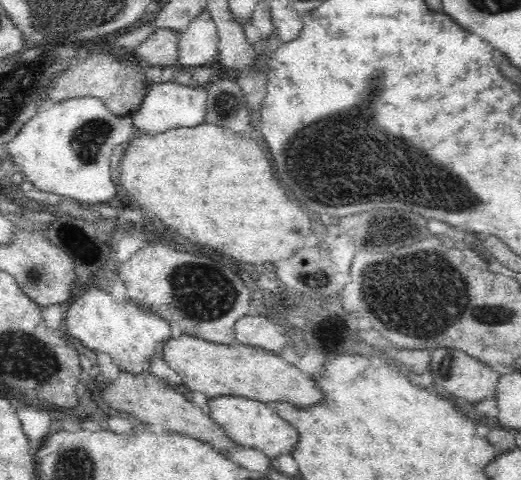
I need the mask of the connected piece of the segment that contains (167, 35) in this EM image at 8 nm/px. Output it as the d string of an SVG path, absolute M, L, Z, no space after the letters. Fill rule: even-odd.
M157 29L142 42L136 51L141 64L152 66L175 66L178 59L179 35L168 29Z

